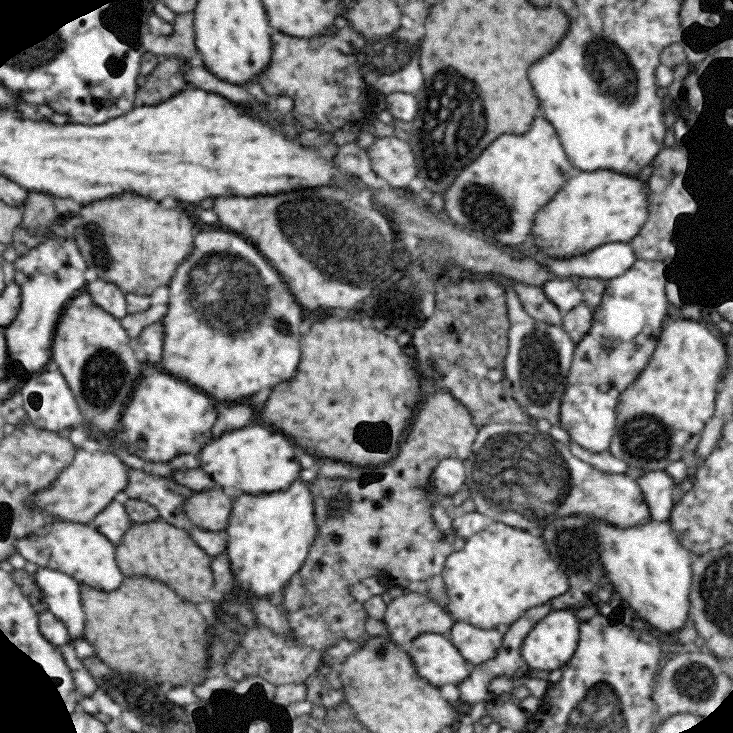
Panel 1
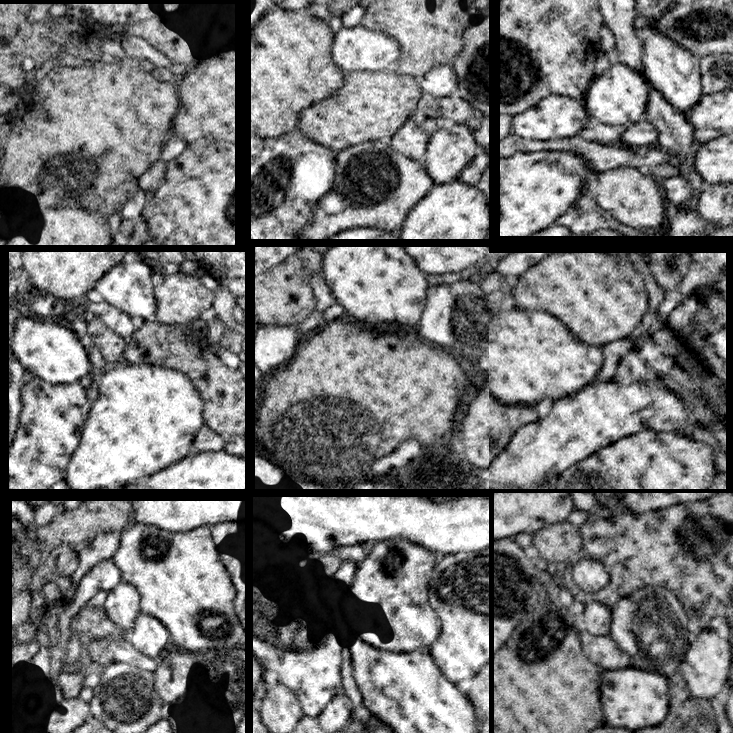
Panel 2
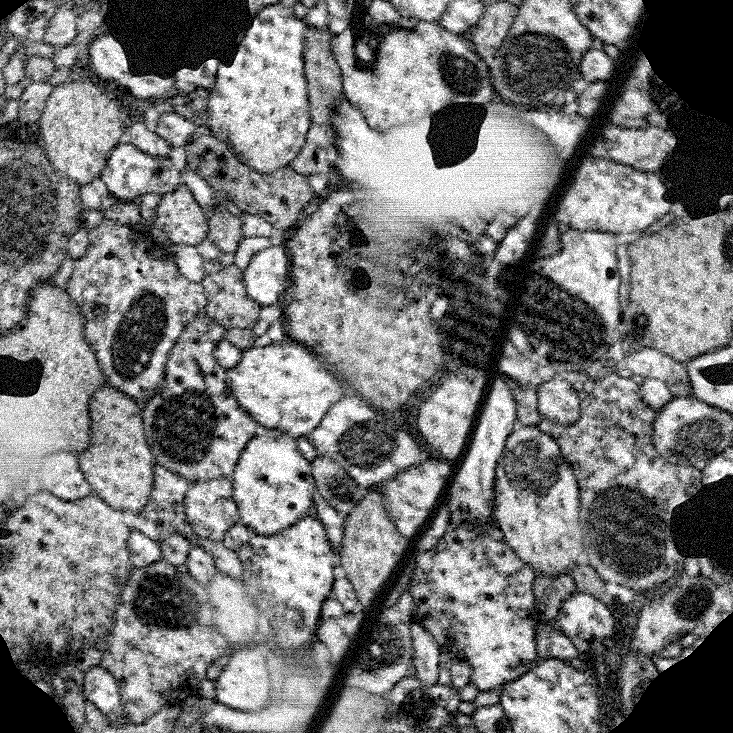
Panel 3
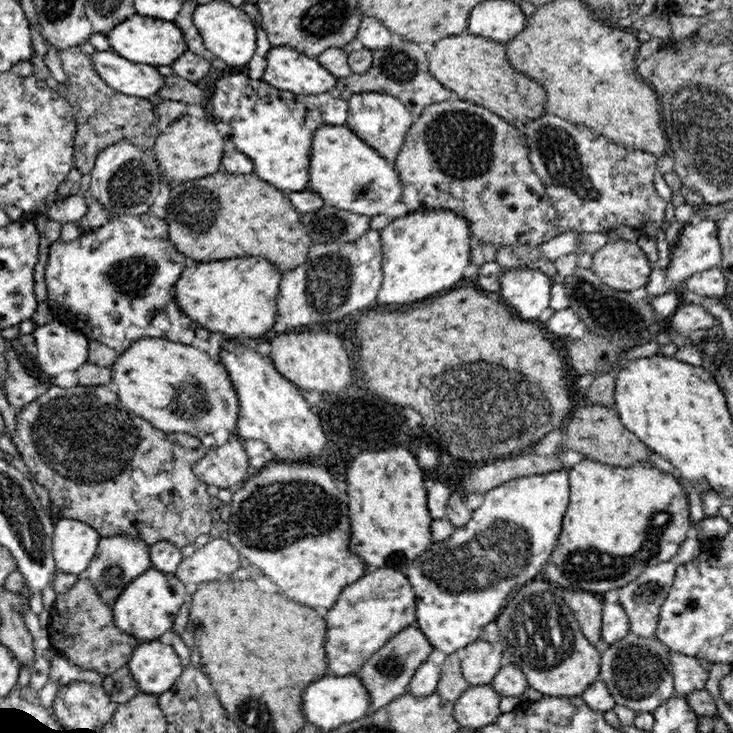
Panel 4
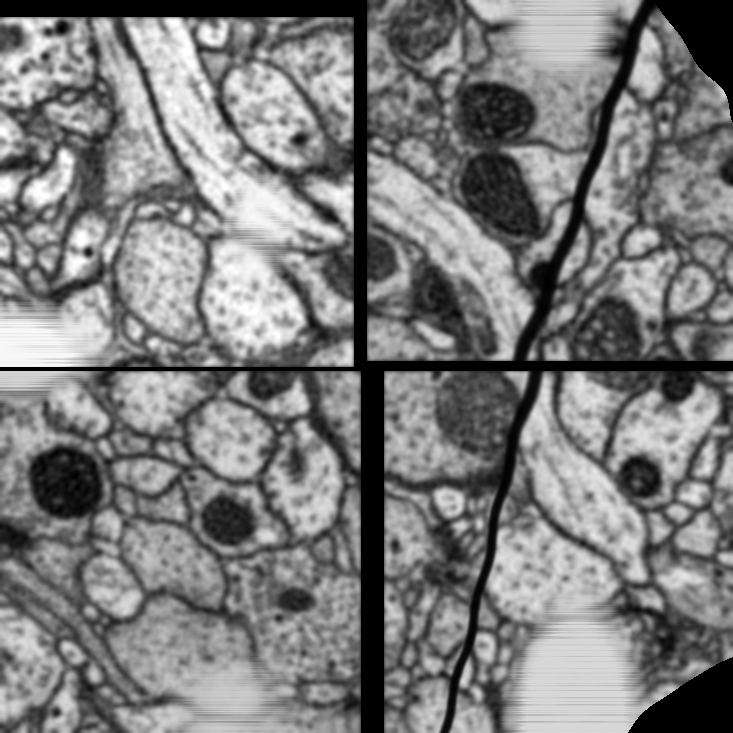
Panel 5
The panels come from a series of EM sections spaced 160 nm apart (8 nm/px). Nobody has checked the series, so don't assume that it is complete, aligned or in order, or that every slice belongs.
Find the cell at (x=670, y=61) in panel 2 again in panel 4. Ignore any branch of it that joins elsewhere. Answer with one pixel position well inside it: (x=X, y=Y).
(x=156, y=3)

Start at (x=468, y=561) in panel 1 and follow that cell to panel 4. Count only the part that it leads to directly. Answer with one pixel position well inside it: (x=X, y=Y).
(x=676, y=410)

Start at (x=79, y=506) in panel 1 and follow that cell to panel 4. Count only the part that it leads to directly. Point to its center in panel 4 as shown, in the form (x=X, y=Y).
(x=378, y=119)

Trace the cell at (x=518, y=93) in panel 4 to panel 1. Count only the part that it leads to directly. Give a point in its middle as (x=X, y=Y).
(x=155, y=547)

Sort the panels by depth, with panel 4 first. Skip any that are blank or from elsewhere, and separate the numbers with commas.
4, 3, 2, 5, 1

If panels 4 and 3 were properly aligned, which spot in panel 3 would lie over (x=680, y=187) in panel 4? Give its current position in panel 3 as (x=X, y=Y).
(x=83, y=218)

